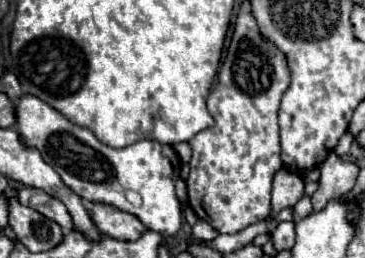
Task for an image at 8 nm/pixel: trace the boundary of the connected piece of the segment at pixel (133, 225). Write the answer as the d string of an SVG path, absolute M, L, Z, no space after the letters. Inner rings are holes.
M92 203L90 217L104 235L110 235L114 239L136 241L146 231L146 227L138 221L138 217L106 203Z

